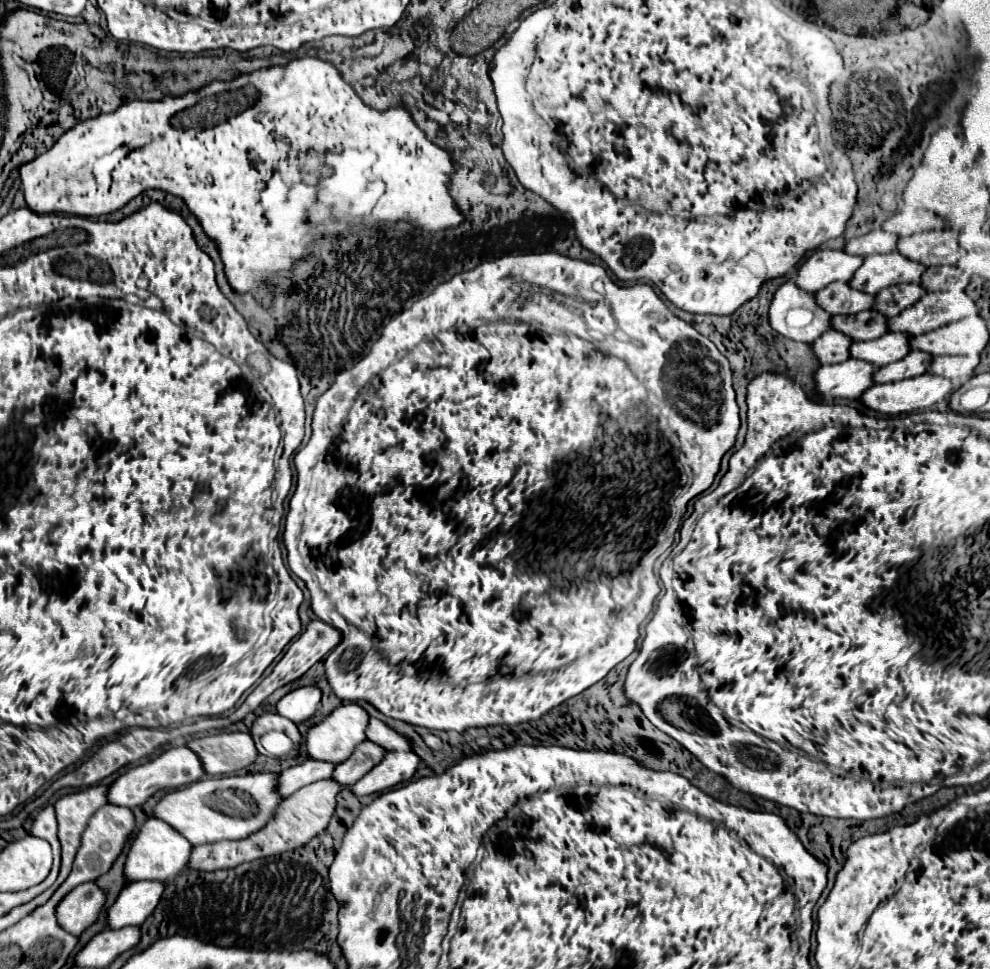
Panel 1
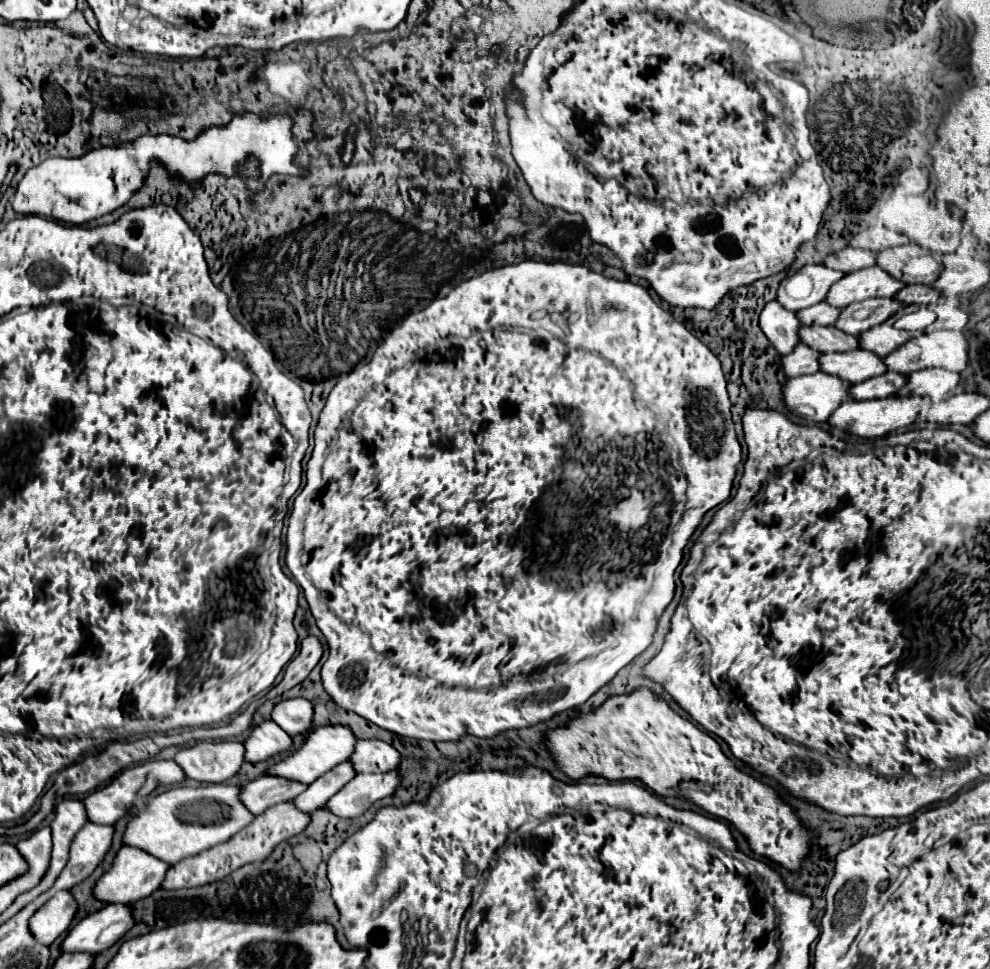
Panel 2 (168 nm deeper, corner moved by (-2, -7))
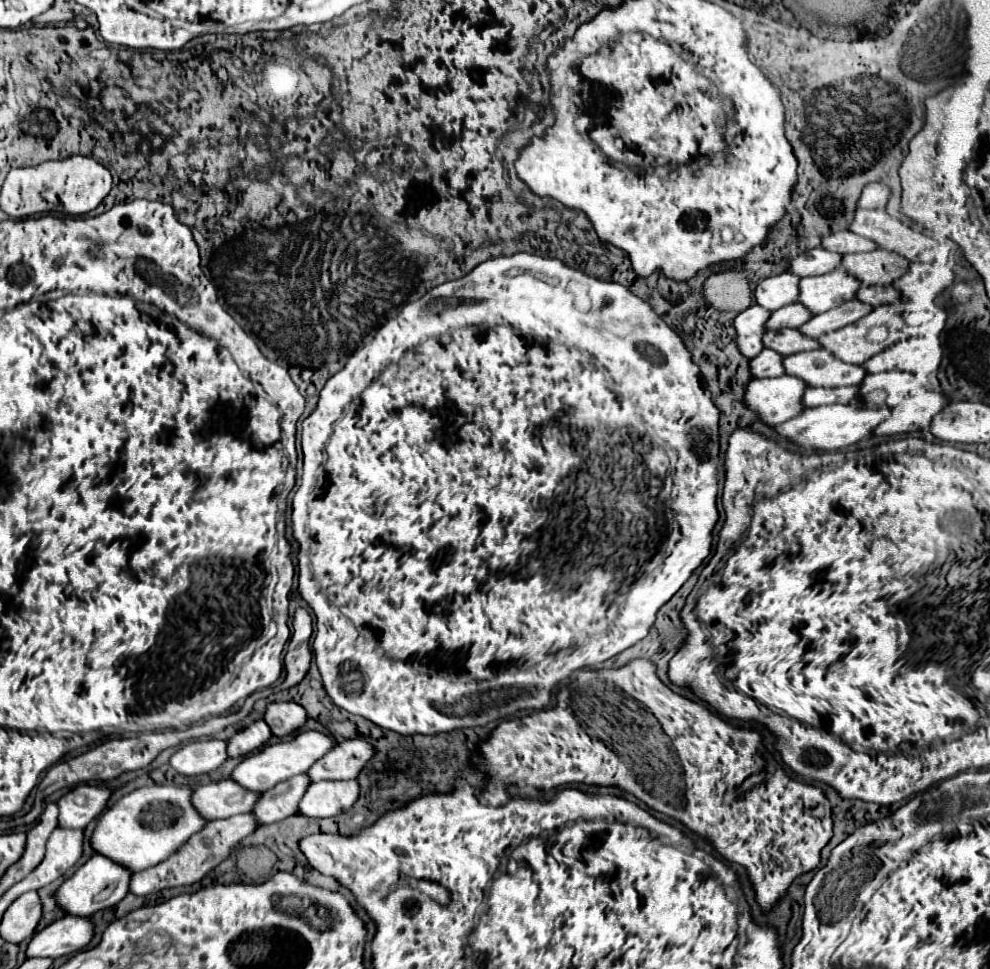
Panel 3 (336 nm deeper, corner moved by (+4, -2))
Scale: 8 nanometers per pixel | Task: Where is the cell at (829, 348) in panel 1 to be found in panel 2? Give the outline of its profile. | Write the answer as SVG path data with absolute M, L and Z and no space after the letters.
M798 344L792 354L782 356L784 372L786 376L802 376L802 374L814 374L818 372L818 356L820 352L814 352L814 348L806 348L806 344Z

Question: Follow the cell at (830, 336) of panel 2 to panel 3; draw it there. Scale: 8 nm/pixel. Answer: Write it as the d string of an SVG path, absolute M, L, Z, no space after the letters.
M782 329L782 331L766 331L764 347L786 357L786 355L794 355L800 351L818 349L820 345L812 337L804 337L798 329Z

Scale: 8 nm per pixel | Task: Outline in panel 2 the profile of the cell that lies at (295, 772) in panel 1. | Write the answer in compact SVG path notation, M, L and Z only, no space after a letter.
M260 776L254 782L248 782L242 786L240 800L246 804L246 808L252 814L262 814L266 808L286 802L290 798L296 798L302 794L308 786L298 784L296 780L282 780L278 776Z

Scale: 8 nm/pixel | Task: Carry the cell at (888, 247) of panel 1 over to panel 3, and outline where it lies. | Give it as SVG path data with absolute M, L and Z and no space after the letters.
M816 247L812 251L806 251L802 255L798 255L788 271L792 271L794 275L800 275L800 277L810 277L810 275L824 275L824 273L830 273L838 267L838 261L840 261L840 255L838 253L832 253L832 251L826 251L822 247Z

